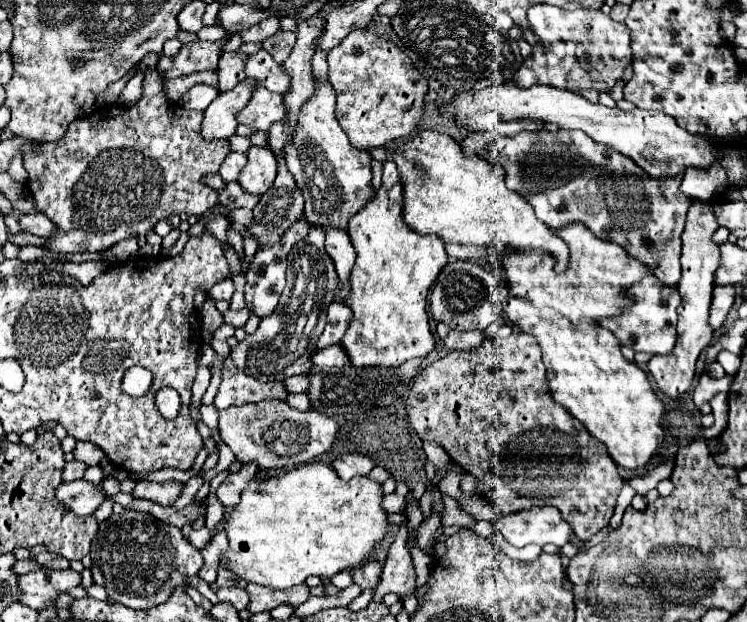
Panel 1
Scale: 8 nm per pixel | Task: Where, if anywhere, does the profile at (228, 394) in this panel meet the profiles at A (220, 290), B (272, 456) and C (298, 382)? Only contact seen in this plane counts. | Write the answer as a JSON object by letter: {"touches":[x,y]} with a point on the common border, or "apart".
{"A":"apart","B":{"touches":[251,403]},"C":{"touches":[284,387]}}

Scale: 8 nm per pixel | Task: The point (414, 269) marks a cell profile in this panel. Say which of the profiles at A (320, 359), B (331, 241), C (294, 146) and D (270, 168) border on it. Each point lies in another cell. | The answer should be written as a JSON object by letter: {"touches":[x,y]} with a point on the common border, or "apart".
{"A":{"touches":[345,352]},"B":{"touches":[352,265]},"C":{"touches":[359,210]},"D":"apart"}

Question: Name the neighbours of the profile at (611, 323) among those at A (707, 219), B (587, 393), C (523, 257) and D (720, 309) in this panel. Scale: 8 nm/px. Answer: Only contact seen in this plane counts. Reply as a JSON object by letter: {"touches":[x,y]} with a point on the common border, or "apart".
{"A":{"touches":[676,324]},"B":{"touches":[610,332]},"C":{"touches":[628,294]},"D":"apart"}

